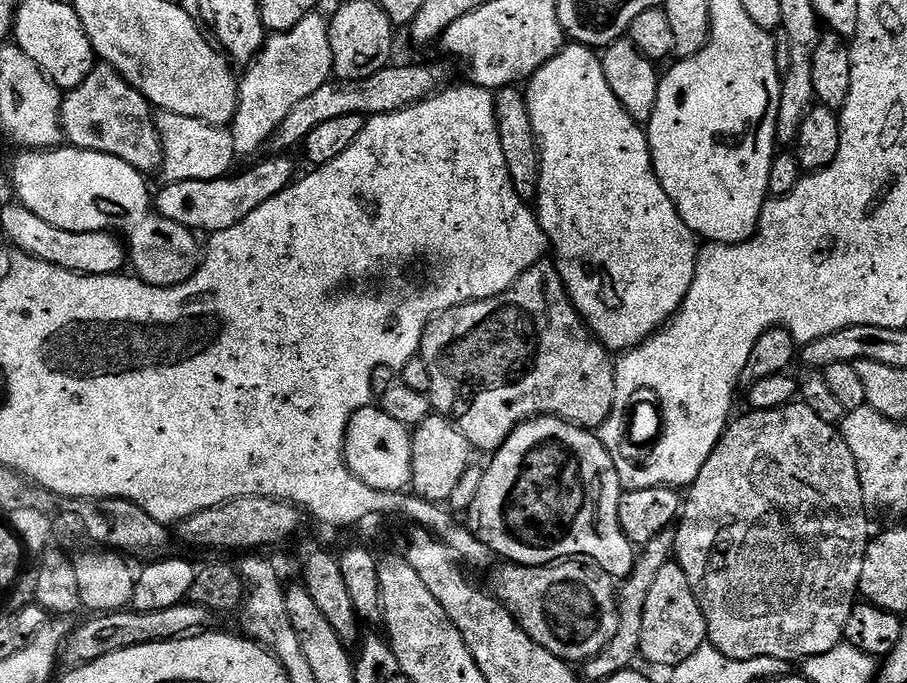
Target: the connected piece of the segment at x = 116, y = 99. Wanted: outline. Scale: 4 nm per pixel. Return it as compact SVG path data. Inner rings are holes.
M101 63L93 68L86 82L82 82L82 86L71 89L63 97L60 123L63 125L63 139L73 148L84 148L87 152L101 152L110 154L114 158L122 158L122 162L134 166L145 174L151 174L155 168L157 171L161 163L160 135L152 105L137 88L130 86L130 82L126 82L124 77L109 64Z

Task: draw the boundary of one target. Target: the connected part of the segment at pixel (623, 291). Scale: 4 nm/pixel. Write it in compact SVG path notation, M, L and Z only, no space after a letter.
M587 46L561 48L557 56L550 58L550 62L543 64L533 74L532 79L527 81L526 95L530 122L534 122L536 144L540 147L540 191L536 193L534 201L540 229L548 235L551 251L553 253L556 251L554 263L557 270L560 271L564 288L568 292L569 298L572 299L572 305L580 312L581 318L587 324L588 330L596 335L597 340L603 342L605 348L613 353L623 354L629 348L637 348L648 337L661 331L682 306L682 302L694 282L698 237L695 232L690 231L686 222L682 222L674 202L670 202L666 190L662 190L656 177L656 171L652 168L652 152L648 149L645 129L637 124L634 118L630 118L630 114L626 114L622 102L618 102L618 98L614 98L614 90L610 90L610 82L606 82L604 61L593 49Z

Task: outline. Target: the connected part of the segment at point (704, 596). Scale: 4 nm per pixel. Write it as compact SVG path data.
M793 402L784 408L761 412L748 410L745 416L738 416L725 428L718 446L712 451L710 458L706 458L706 466L702 466L698 478L687 489L688 496L686 492L682 511L675 525L674 560L682 566L682 570L686 570L690 590L694 590L698 606L702 606L702 614L708 627L707 643L712 644L730 659L778 658L789 662L803 662L812 656L826 654L826 650L834 650L834 646L838 646L844 640L846 622L850 618L852 607L858 603L862 562L870 539L870 509L864 504L862 483L859 481L854 456L837 425L822 422L822 418L818 418L818 414L814 414L814 410L810 410L810 406L803 402Z

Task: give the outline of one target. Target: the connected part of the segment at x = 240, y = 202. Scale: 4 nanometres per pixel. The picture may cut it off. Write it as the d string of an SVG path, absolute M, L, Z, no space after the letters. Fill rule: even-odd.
M272 154L267 157L269 160L264 160L245 172L237 171L218 180L164 184L161 192L155 193L155 211L159 212L164 220L178 222L178 226L186 226L197 234L230 230L230 226L238 226L238 222L242 222L246 214L254 214L254 210L258 210L262 202L270 202L270 198L282 194L282 190L286 190L288 185L293 183L297 172L296 164L290 157L288 154Z

